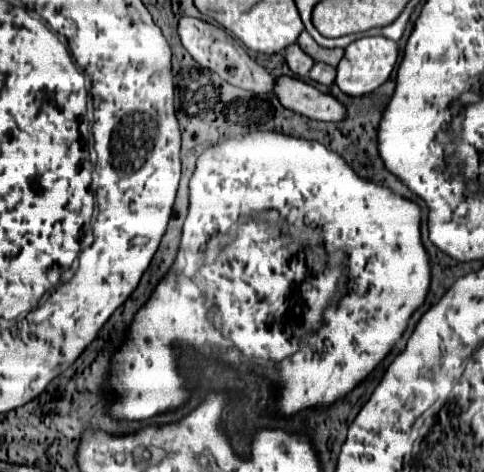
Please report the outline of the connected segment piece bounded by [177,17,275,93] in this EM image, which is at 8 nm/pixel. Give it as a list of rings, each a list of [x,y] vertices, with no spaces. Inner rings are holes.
[[[183,17],[179,19],[177,25],[179,37],[183,47],[187,49],[187,53],[205,69],[217,73],[221,79],[225,79],[227,83],[253,91],[253,93],[271,93],[273,89],[273,81],[275,77],[271,73],[267,73],[259,63],[255,63],[243,45],[239,45],[239,41],[235,37],[231,37],[231,33],[227,33],[223,27],[213,25],[209,21],[203,19],[195,19],[195,17]]]

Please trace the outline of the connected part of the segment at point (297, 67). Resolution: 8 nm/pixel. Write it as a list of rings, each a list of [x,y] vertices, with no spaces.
[[[295,43],[285,49],[285,61],[287,61],[289,69],[291,69],[295,75],[299,75],[299,77],[305,77],[305,75],[309,73],[309,69],[313,67],[313,63],[315,63],[315,61],[313,61],[309,55],[305,55]]]

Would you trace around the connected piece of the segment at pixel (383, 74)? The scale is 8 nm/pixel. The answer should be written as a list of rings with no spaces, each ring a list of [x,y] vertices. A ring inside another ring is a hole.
[[[361,37],[345,49],[345,55],[337,65],[335,85],[347,95],[365,95],[369,91],[375,91],[379,85],[387,81],[395,63],[397,63],[397,43],[395,41],[385,39],[385,37]]]

